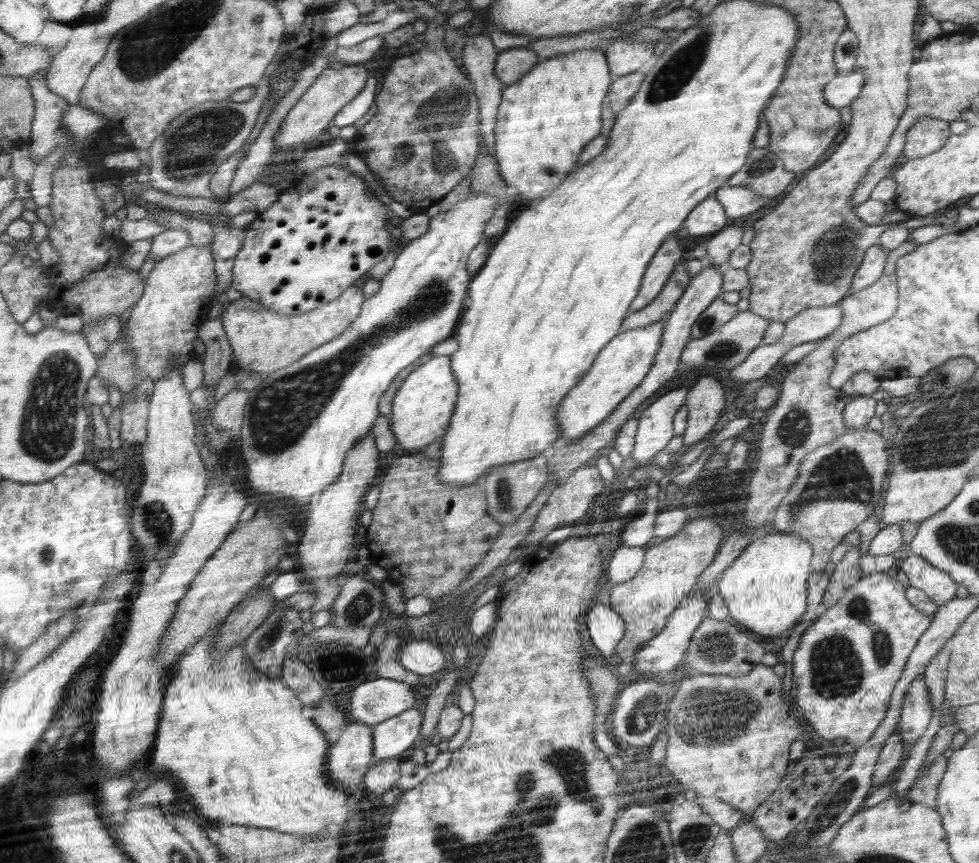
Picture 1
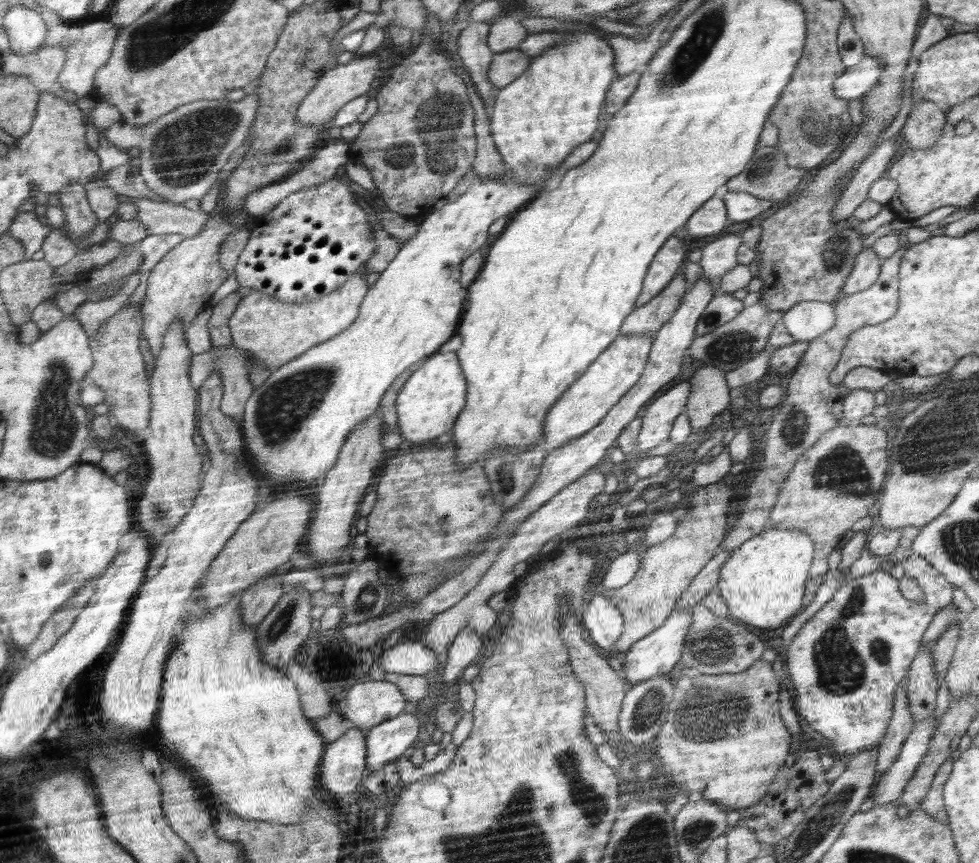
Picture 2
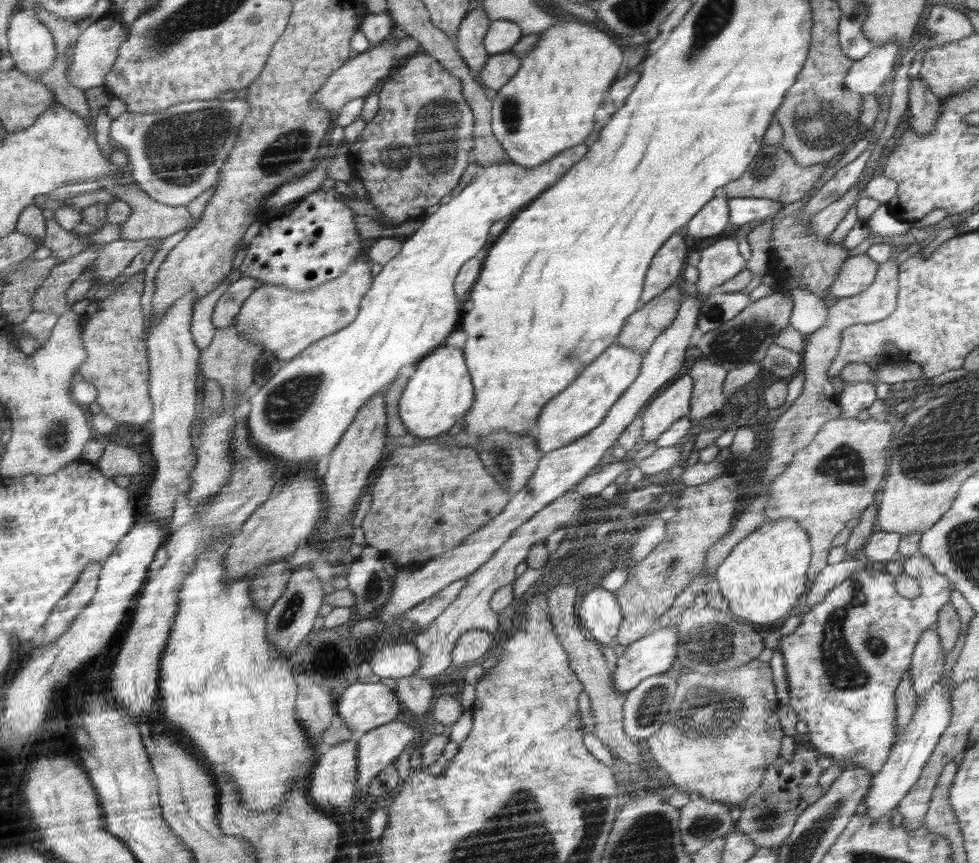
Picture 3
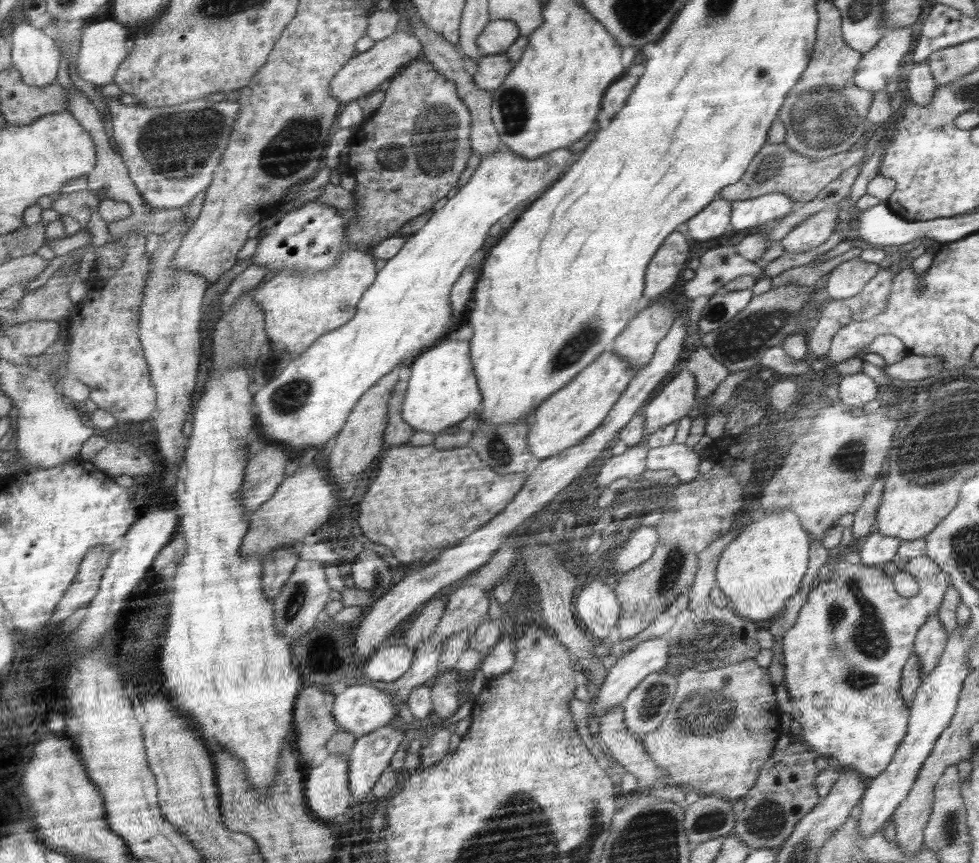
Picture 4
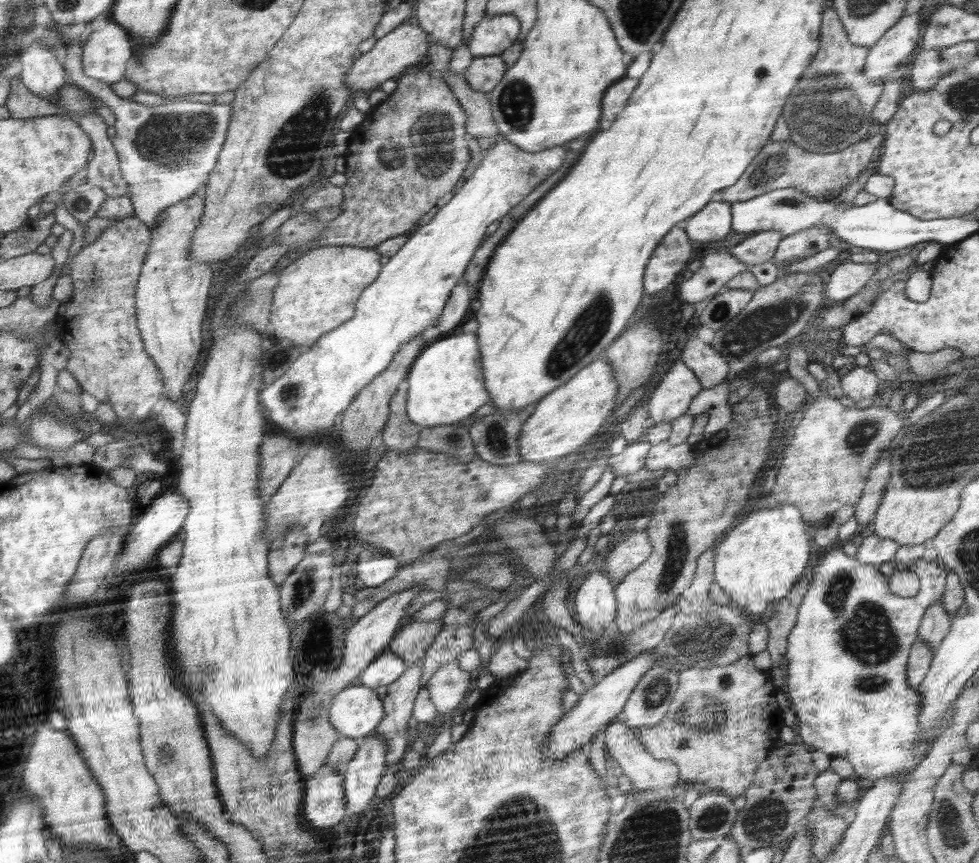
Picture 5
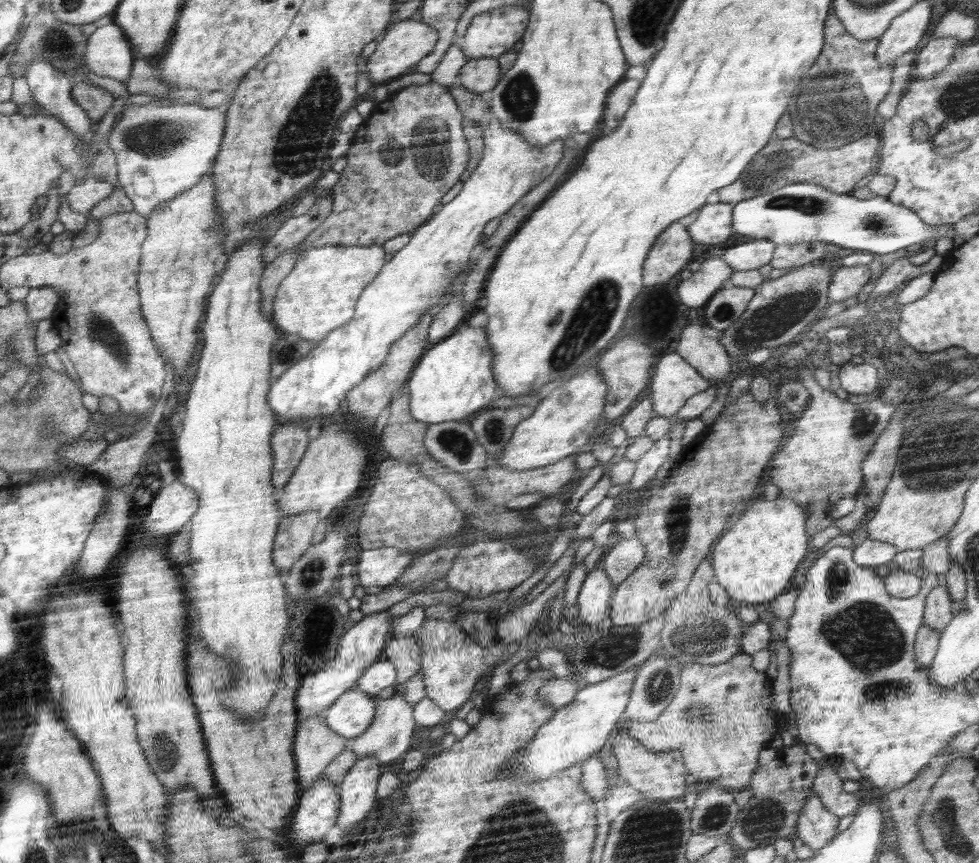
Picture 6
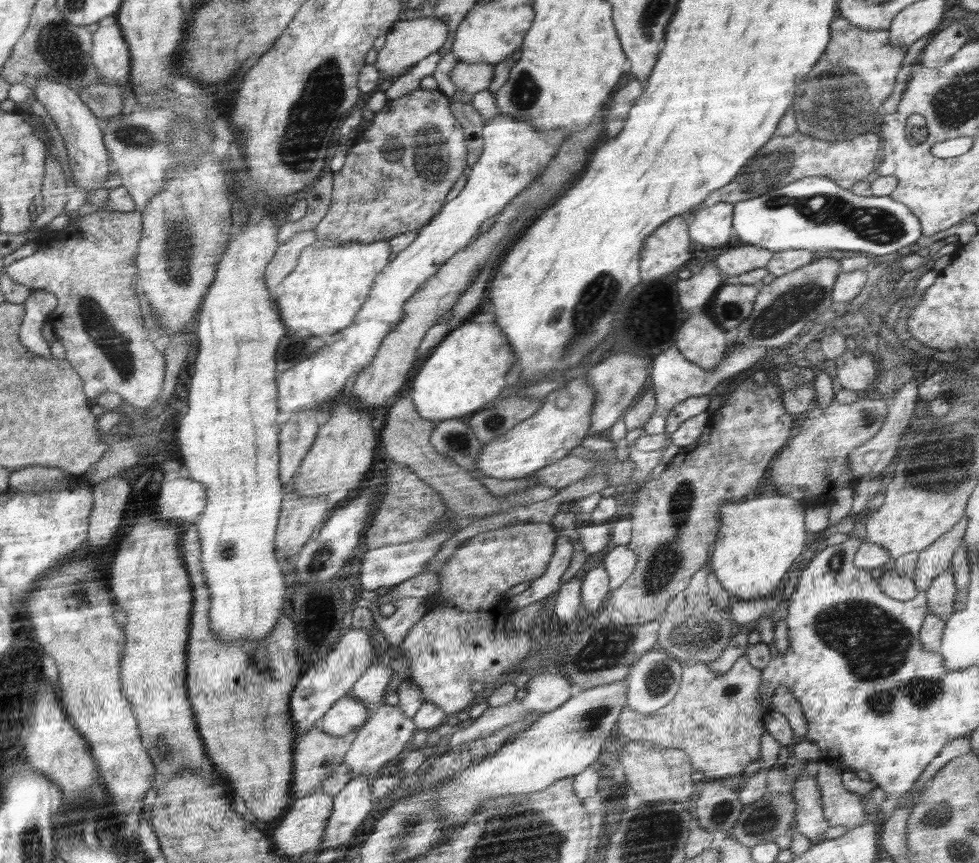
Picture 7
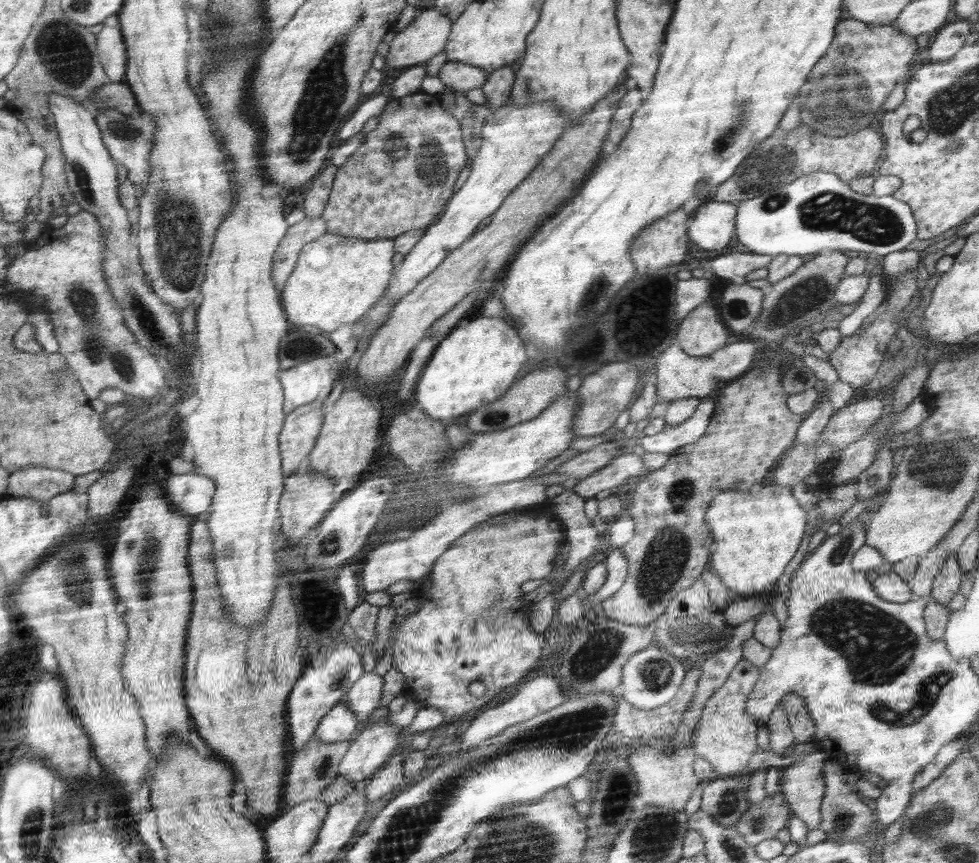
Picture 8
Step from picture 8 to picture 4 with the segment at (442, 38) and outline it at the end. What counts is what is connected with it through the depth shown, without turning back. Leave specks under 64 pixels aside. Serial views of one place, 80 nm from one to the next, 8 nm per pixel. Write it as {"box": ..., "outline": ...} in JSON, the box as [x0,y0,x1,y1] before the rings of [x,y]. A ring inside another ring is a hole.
{"box":[331,30,423,104],"outline":[[[397,30],[396,33],[384,40],[375,42],[370,50],[360,53],[355,59],[350,60],[332,80],[331,96],[335,96],[340,104],[346,104],[356,99],[365,99],[376,91],[381,83],[398,74],[405,64],[416,60],[422,50],[423,43],[420,38],[416,37],[416,34],[413,34],[411,30]]]}

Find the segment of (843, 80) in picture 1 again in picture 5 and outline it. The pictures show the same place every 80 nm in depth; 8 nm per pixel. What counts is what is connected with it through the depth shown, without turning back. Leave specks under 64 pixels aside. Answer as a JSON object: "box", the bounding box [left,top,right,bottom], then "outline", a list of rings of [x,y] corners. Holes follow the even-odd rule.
{"box":[863,6,920,81],"outline":[[[919,6],[882,36],[879,43],[870,47],[870,52],[863,64],[863,74],[870,81],[886,80],[897,69],[902,60],[918,51],[920,39]]]}

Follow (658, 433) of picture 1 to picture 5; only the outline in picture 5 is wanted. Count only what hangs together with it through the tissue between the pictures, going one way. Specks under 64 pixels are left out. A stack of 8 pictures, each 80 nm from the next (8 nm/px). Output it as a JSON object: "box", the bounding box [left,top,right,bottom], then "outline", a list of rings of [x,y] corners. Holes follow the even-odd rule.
{"box":[646,354,702,430],"outline":[[[676,354],[657,389],[648,400],[646,430],[659,422],[671,422],[686,414],[693,399],[702,390],[693,369]]]}

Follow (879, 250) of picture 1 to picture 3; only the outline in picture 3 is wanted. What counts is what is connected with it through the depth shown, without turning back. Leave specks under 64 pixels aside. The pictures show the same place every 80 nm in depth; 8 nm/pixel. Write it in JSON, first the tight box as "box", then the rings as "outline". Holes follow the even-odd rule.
{"box":[829,253,880,299],"outline":[[[866,253],[848,258],[829,293],[838,299],[860,295],[876,279],[879,266],[880,263],[868,258]]]}

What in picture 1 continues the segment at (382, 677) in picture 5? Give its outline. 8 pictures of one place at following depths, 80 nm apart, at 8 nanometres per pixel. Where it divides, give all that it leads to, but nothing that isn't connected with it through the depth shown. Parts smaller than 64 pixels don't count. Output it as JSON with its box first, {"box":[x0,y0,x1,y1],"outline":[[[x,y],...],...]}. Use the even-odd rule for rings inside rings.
{"box":[397,640,446,675],"outline":[[[412,640],[401,647],[397,654],[401,665],[419,675],[428,675],[438,672],[446,666],[446,654],[425,640]]]}

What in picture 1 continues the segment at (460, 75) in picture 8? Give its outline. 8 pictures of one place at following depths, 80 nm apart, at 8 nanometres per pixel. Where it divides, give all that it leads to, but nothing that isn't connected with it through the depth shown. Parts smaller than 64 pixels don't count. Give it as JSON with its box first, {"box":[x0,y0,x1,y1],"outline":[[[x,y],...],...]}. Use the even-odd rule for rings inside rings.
{"box":[496,47,540,85],"outline":[[[518,47],[500,53],[496,62],[496,76],[504,85],[510,85],[523,78],[539,64],[540,56],[532,49]]]}

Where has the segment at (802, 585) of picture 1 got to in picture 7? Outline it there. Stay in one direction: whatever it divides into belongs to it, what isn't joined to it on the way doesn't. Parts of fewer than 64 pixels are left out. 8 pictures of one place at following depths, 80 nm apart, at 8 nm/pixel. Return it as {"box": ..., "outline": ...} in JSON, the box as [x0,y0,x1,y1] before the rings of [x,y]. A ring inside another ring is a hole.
{"box":[709,490,806,601],"outline":[[[774,490],[764,491],[746,502],[728,504],[728,508],[724,508],[724,524],[721,522],[716,540],[716,556],[709,560],[710,570],[726,591],[742,601],[768,598],[768,594],[778,588],[792,562],[802,554],[804,546],[806,530],[802,503],[778,495]]]}

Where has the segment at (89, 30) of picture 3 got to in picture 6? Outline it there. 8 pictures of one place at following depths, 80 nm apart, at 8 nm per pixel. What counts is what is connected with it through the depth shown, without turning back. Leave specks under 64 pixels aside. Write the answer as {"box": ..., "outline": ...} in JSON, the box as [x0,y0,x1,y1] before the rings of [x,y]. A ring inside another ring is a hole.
{"box":[86,23,132,81],"outline":[[[106,23],[87,41],[86,70],[96,76],[126,81],[132,66],[130,46],[116,23]]]}

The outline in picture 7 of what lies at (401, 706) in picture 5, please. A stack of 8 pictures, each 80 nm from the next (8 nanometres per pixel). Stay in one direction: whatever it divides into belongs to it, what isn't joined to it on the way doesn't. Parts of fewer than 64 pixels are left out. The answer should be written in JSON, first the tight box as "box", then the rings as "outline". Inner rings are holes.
{"box":[342,704,417,777],"outline":[[[379,704],[358,732],[358,736],[349,747],[342,763],[349,766],[352,776],[375,777],[386,762],[392,761],[401,753],[406,753],[410,741],[417,735],[413,720],[404,716],[399,705]]]}

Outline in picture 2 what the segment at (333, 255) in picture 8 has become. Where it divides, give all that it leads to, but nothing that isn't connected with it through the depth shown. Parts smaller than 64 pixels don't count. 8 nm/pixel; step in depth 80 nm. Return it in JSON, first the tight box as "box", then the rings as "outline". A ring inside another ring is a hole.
{"box":[228,273,369,369],"outline":[[[356,273],[335,292],[322,299],[302,305],[290,305],[276,297],[252,292],[242,298],[236,310],[229,316],[228,328],[235,348],[247,350],[253,362],[259,360],[266,366],[277,369],[290,363],[309,348],[326,342],[350,327],[359,318],[360,302],[369,292],[366,280]]]}

